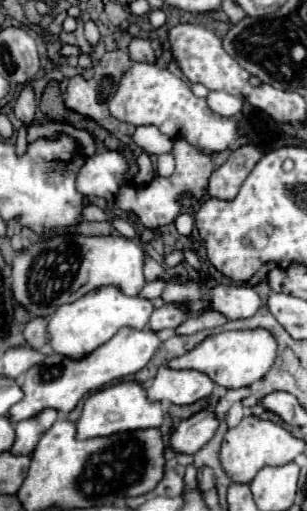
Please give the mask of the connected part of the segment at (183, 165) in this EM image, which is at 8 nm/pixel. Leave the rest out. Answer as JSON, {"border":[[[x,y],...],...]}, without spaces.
{"border":[[[175,139],[171,153],[177,163],[171,177],[155,177],[147,185],[133,185],[133,183],[123,185],[123,189],[119,189],[119,197],[115,199],[115,205],[121,211],[133,211],[147,229],[159,229],[173,223],[183,209],[193,207],[207,197],[209,177],[213,173],[213,161],[211,161],[213,157],[201,155],[195,147],[191,147],[183,139]]]}

